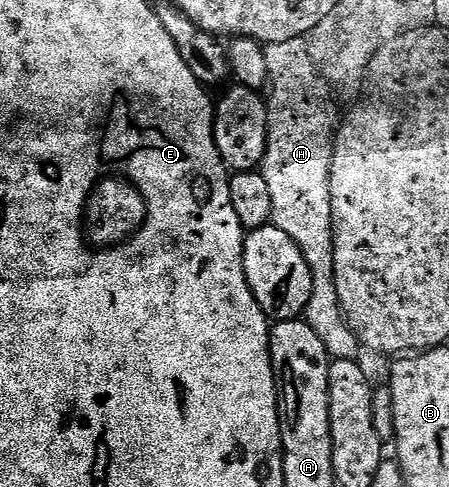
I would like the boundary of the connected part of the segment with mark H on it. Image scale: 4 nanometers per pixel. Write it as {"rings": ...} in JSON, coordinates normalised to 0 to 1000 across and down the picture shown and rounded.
{"rings":[[[677,78],[635,84],[630,90],[590,90],[590,115],[595,117],[595,150],[599,152],[597,185],[608,185],[595,195],[599,214],[599,279],[595,281],[595,306],[590,320],[577,345],[581,359],[595,372],[595,382],[604,396],[604,437],[608,439],[606,464],[630,470],[630,478],[639,478],[639,487],[648,487],[648,495],[657,495],[657,503],[666,503],[666,511],[675,520],[675,528],[684,536],[684,544],[693,552],[693,618],[684,618],[684,634],[677,643],[677,657],[693,667],[693,676],[702,676],[702,684],[710,684],[710,700],[719,700],[719,708],[728,708],[735,731],[742,737],[795,737],[806,727],[808,715],[795,702],[795,686],[777,671],[777,663],[768,655],[768,645],[759,632],[755,618],[755,593],[746,593],[746,528],[742,526],[742,456],[737,454],[737,380],[733,378],[733,349],[737,347],[737,331],[742,329],[742,290],[746,283],[746,236],[733,226],[739,224],[742,211],[733,205],[735,189],[728,185],[726,172],[710,160],[706,131],[697,125],[697,107],[684,94]]]}

